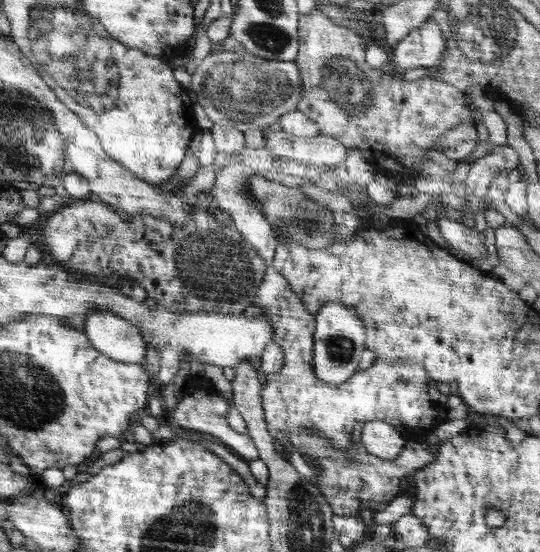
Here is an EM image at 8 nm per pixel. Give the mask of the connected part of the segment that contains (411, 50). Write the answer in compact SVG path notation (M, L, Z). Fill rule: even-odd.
M430 19L422 24L420 29L408 34L408 36L390 52L390 64L387 69L389 70L389 74L402 76L408 69L417 69L420 67L429 68L438 65L445 53L445 36L442 35L441 27L438 26L438 22Z

